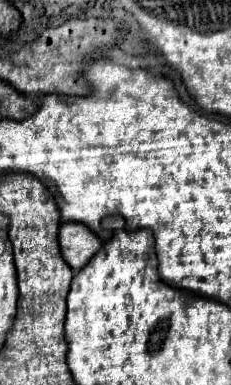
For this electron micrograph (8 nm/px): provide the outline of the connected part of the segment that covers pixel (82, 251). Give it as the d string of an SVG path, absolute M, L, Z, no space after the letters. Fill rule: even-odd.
M61 223L59 231L61 255L73 271L79 271L99 251L103 241L83 223Z

